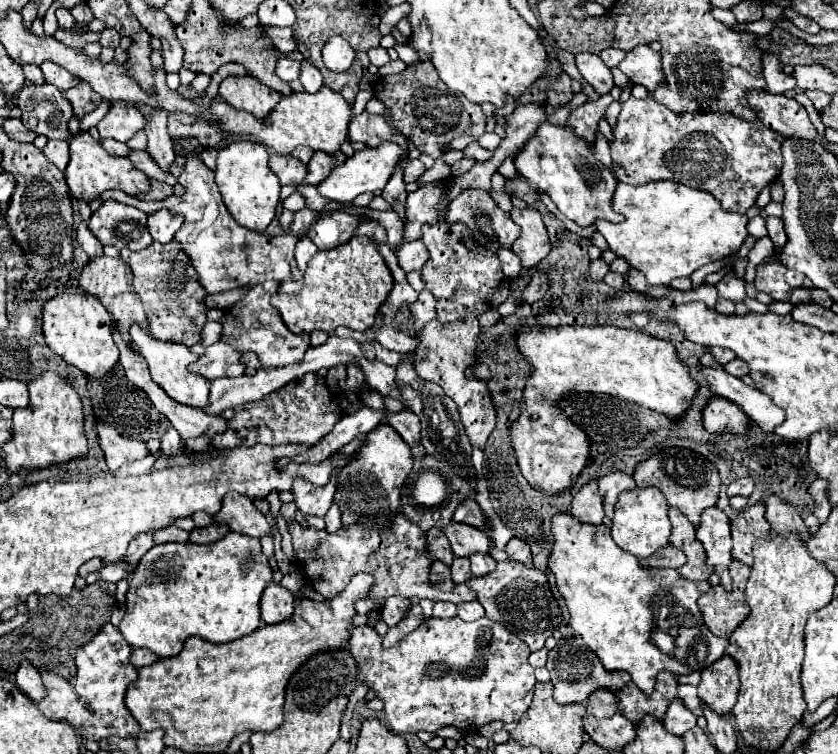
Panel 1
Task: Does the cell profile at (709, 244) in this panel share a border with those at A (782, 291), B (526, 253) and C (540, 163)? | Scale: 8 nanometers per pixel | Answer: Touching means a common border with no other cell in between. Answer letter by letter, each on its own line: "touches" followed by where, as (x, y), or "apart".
A: apart
B: apart
C: touches (613, 210)

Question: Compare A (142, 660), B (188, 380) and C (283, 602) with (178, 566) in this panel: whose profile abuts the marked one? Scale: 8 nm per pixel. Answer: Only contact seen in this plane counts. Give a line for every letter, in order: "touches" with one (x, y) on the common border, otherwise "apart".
A: touches (148, 649)
B: apart
C: touches (259, 603)

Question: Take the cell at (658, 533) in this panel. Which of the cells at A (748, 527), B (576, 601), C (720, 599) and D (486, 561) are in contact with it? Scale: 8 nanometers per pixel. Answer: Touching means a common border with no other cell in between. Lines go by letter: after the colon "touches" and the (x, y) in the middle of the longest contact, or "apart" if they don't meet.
A: apart
B: touches (622, 548)
C: apart
D: apart

